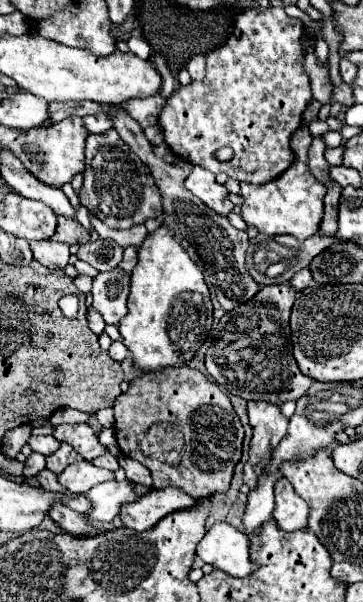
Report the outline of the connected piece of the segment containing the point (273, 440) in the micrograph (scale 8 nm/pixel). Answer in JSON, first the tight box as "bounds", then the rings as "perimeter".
{"bounds":[242,401,288,489],"perimeter":[[[258,401],[248,403],[248,417],[254,435],[250,441],[250,459],[244,465],[242,481],[252,489],[252,483],[256,483],[258,467],[262,467],[262,453],[272,453],[272,449],[284,439],[288,419],[280,413],[280,407]]]}

